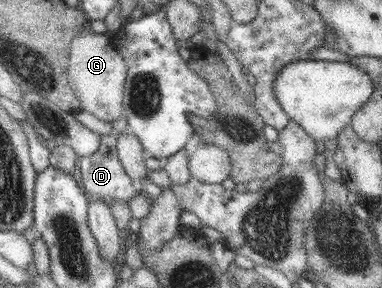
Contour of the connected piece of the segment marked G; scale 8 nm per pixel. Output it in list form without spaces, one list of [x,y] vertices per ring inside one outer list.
[[[86,27],[81,34],[75,36],[70,44],[66,77],[70,89],[79,101],[79,110],[86,111],[107,123],[123,115],[121,100],[126,69],[121,55],[111,41],[110,34],[93,34]]]

